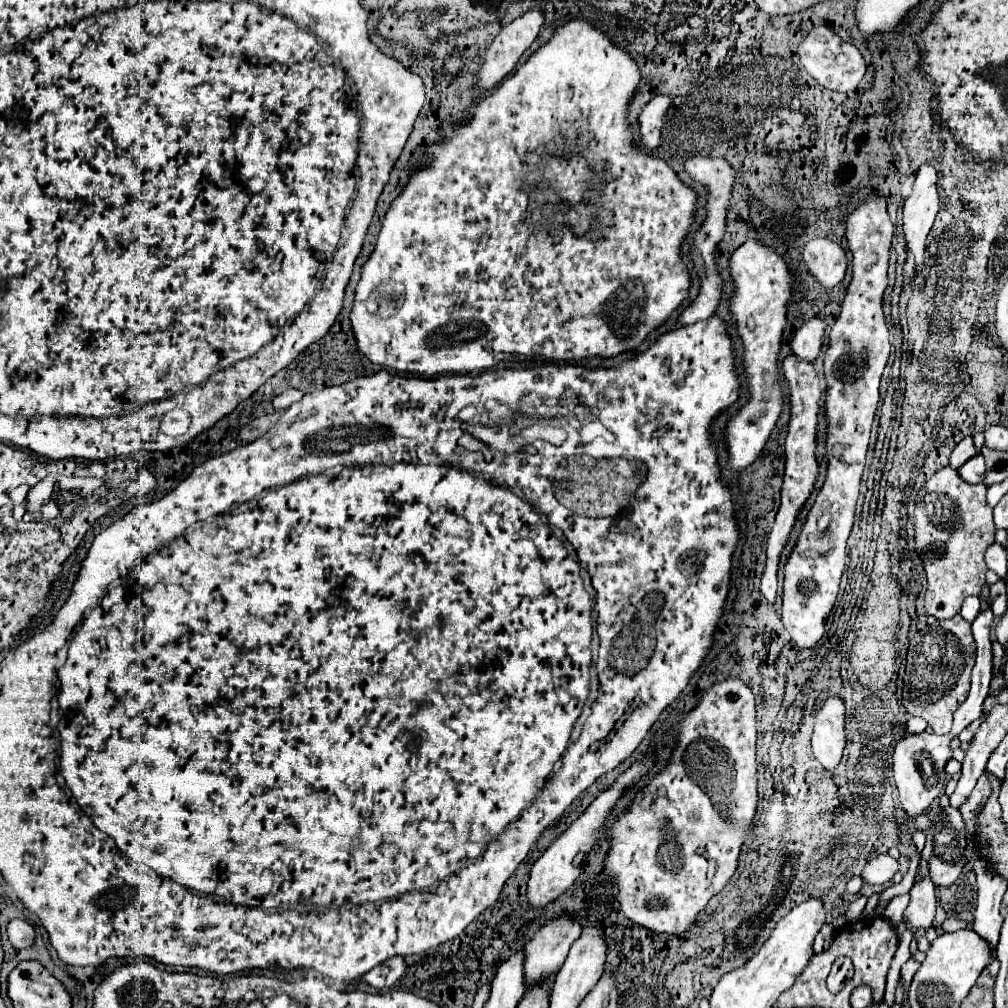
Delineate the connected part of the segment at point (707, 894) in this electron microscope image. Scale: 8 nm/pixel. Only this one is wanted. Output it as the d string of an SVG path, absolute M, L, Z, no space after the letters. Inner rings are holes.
M728 679L704 691L696 709L678 725L680 737L672 763L644 787L624 815L610 829L606 869L616 873L622 913L654 933L682 935L690 931L708 901L720 893L736 873L740 849L750 833L758 807L754 695L740 679Z

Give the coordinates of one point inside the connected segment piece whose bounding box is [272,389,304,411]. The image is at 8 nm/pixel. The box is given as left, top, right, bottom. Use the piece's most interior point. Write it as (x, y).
(284, 400)

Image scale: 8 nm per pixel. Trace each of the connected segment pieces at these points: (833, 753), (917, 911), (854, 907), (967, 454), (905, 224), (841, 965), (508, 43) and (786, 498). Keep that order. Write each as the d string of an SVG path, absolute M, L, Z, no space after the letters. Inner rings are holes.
M828 697L816 715L816 725L812 735L814 757L828 773L832 773L842 759L844 745L846 745L844 703L838 697Z
M926 877L922 883L914 885L910 891L910 903L902 915L904 921L914 925L916 929L920 927L932 927L934 921L934 911L936 911L936 895L934 895L934 885L930 883L930 877Z
M860 895L860 897L854 899L854 901L848 905L846 916L849 922L858 921L861 913L866 909L866 901L868 901L868 897Z
M972 437L962 439L962 441L954 447L954 451L952 451L952 455L950 455L950 467L958 469L958 467L964 465L970 457L974 457L976 453L978 453L978 451L976 451L976 447L974 447Z
M922 165L916 173L912 195L904 201L904 207L902 207L902 231L906 239L906 251L912 255L916 273L920 273L924 267L926 237L938 213L936 181L938 181L938 175L934 167Z
M838 957L833 963L826 984L830 992L838 993L845 984L853 977L854 967L848 957ZM845 969L850 969L850 974L845 974Z
M530 9L510 25L502 27L486 51L484 65L478 73L478 87L484 87L486 91L494 89L516 67L522 53L538 37L542 23L544 13L540 9Z
M788 355L782 363L784 369L784 379L790 387L790 425L788 425L788 437L786 437L786 475L782 483L782 505L776 515L776 523L772 527L769 535L766 564L761 578L760 591L768 603L776 601L776 583L778 583L778 559L788 543L790 531L798 519L800 509L806 505L810 499L810 493L814 489L814 483L818 479L818 461L816 461L816 433L818 433L818 409L820 409L820 397L822 397L822 387L820 379L814 371L814 367L806 361L800 361L796 355Z

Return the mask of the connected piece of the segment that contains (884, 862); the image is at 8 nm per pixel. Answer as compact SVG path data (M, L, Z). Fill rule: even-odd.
M886 853L886 855L878 855L866 865L866 869L862 871L862 879L872 885L886 885L892 881L896 873L898 873L898 861Z

